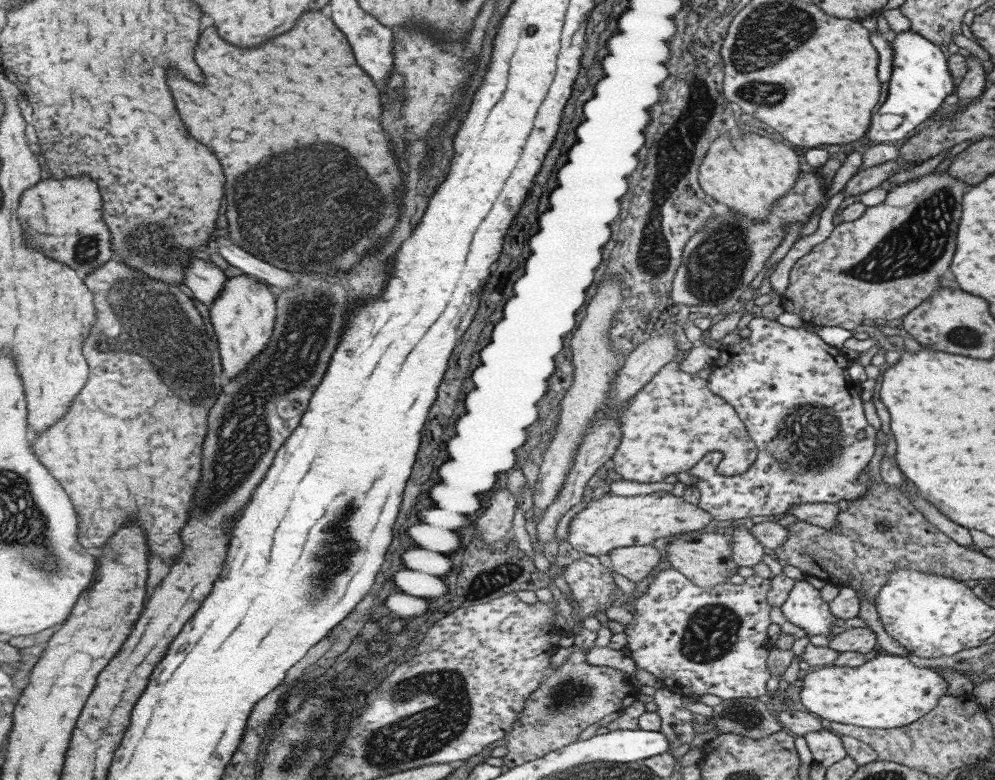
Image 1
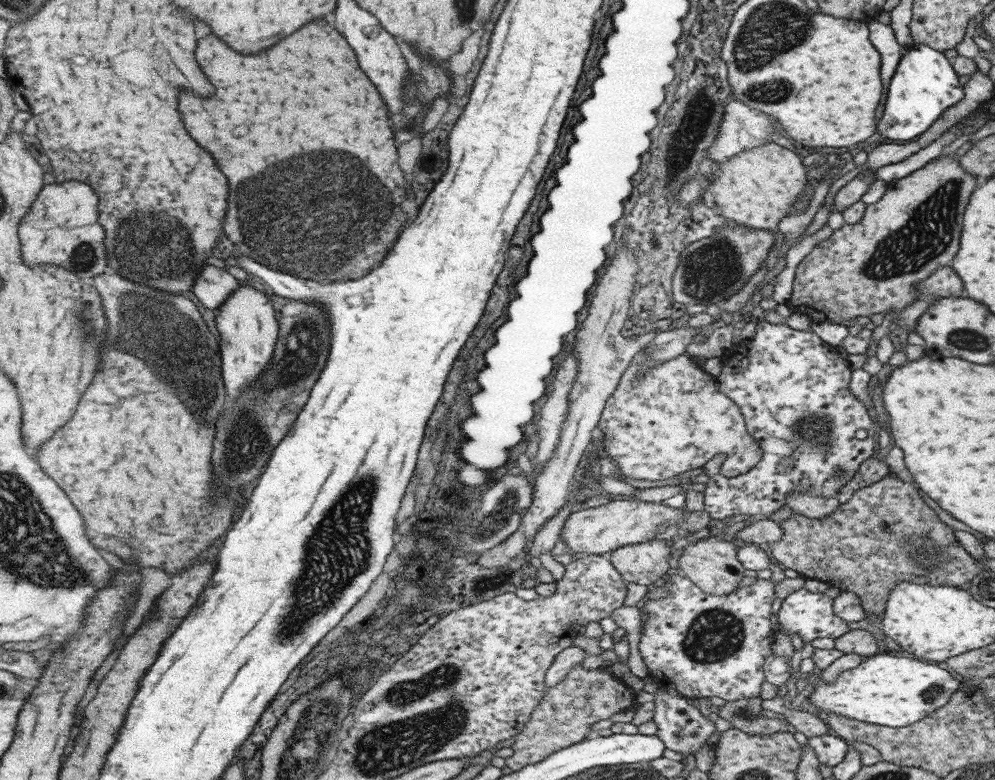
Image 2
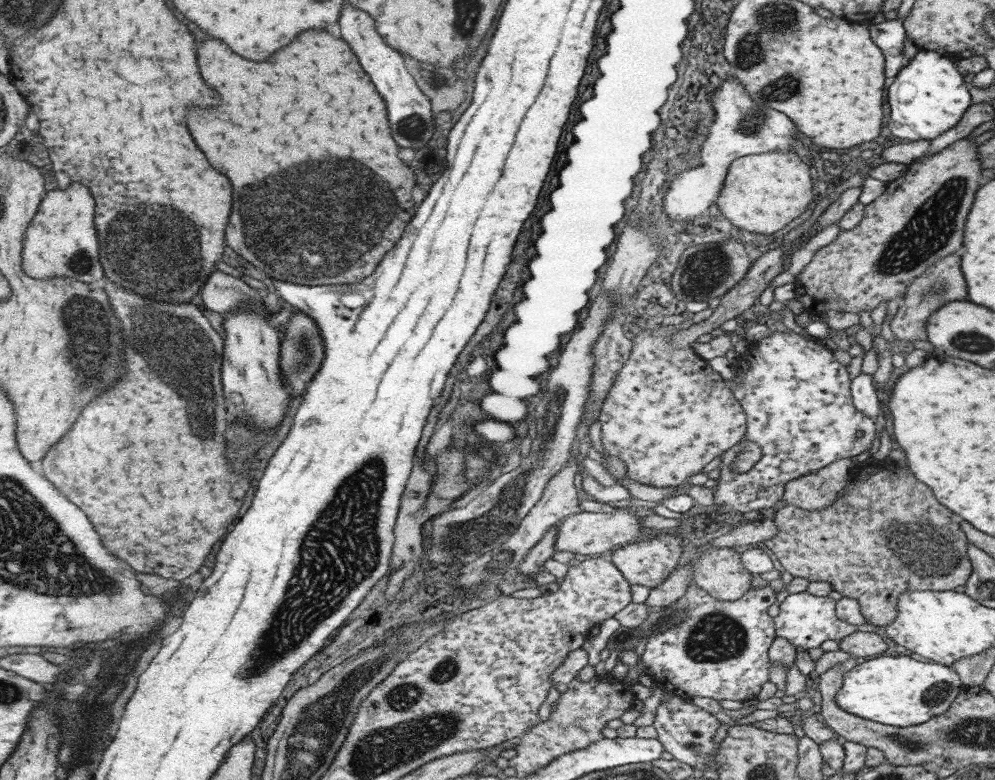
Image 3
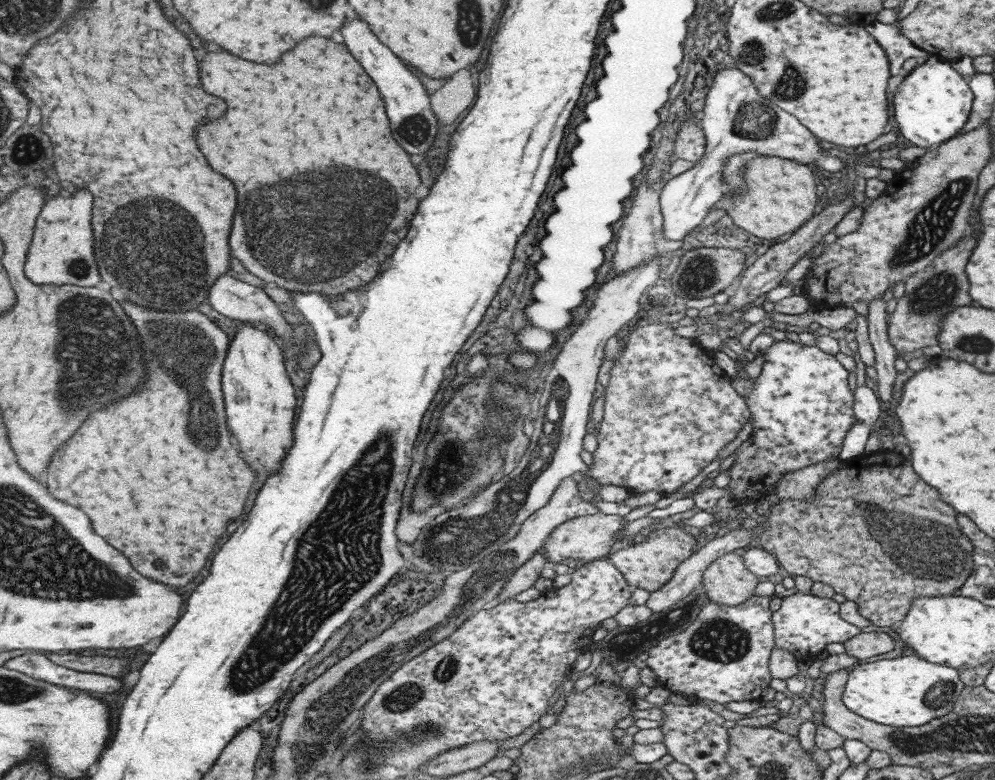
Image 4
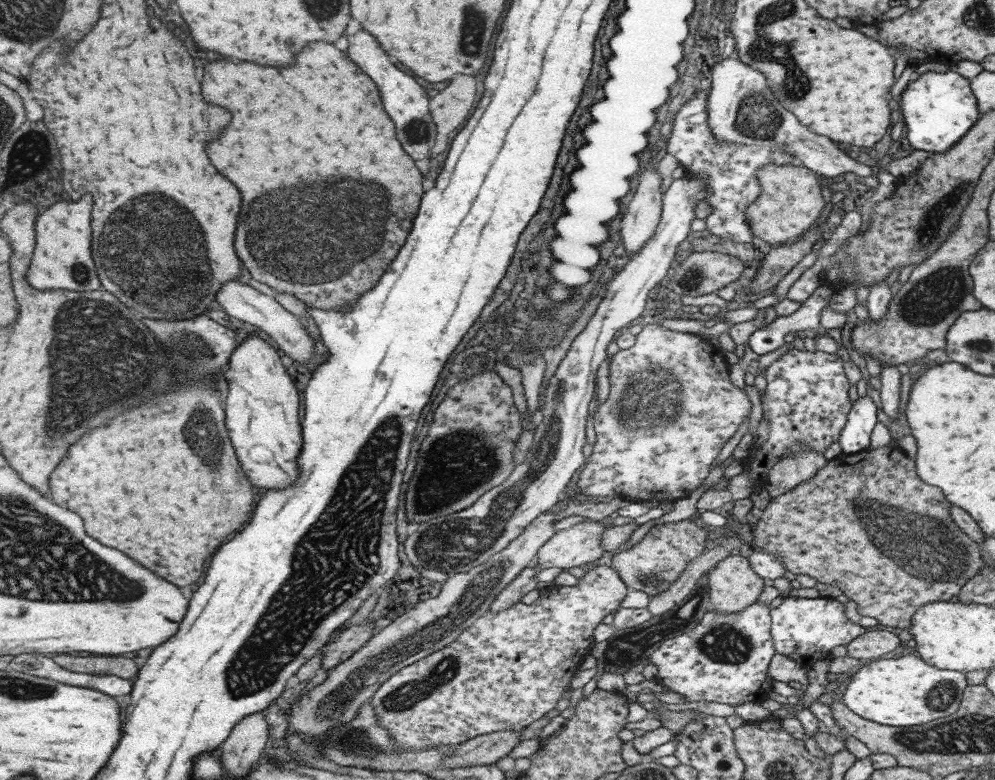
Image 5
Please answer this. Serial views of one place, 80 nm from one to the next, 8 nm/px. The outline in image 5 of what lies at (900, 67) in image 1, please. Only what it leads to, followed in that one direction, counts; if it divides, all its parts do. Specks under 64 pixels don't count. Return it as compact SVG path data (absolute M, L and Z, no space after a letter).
M953 71L923 72L917 79L905 86L905 90L899 97L899 108L905 126L903 143L909 144L914 150L925 150L930 153L944 153L947 149L951 149L951 146L955 146L961 140L961 136L979 118L979 106L969 87L969 80Z

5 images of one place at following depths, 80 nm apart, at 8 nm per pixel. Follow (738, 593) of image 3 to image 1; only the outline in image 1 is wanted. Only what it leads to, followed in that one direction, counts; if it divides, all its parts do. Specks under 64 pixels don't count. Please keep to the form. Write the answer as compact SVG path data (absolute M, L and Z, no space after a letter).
M720 531L679 533L666 540L665 550L667 550L665 559L669 561L671 569L677 570L677 573L701 588L713 588L715 584L727 584L726 579L737 574L739 569L739 566L731 559L729 542L720 534Z

